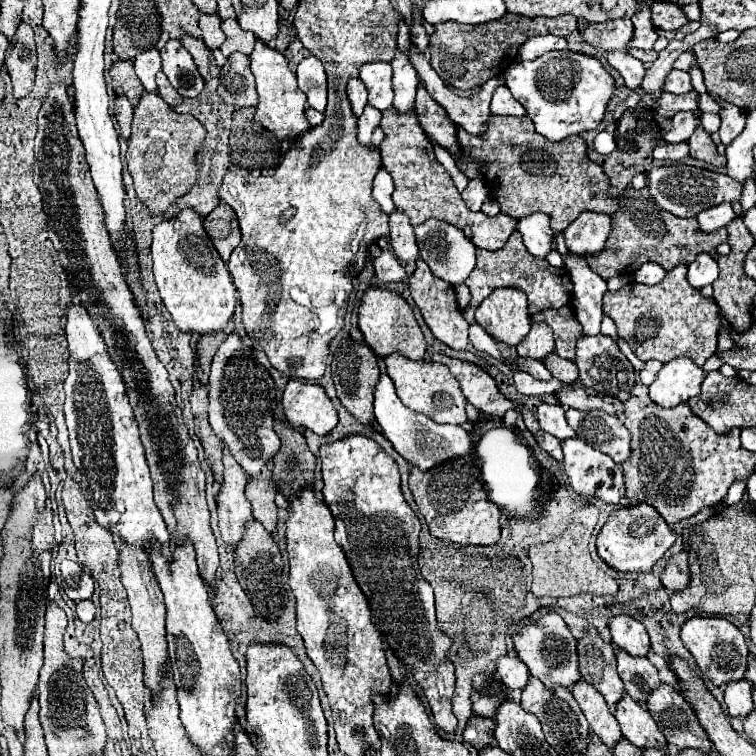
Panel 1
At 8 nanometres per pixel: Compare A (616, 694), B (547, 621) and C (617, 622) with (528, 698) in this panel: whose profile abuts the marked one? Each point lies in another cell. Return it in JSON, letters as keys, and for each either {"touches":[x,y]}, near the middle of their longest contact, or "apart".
{"A":"apart","B":{"touches":[549,686]},"C":"apart"}

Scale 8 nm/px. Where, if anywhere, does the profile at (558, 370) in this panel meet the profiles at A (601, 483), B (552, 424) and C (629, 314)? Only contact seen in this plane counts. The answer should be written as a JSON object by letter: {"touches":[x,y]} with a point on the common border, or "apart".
{"A":"apart","B":"apart","C":"apart"}

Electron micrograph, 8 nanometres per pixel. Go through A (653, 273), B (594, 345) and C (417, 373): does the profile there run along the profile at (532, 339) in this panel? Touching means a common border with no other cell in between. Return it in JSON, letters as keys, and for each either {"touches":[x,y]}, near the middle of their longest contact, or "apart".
{"A":"apart","B":"apart","C":"apart"}

